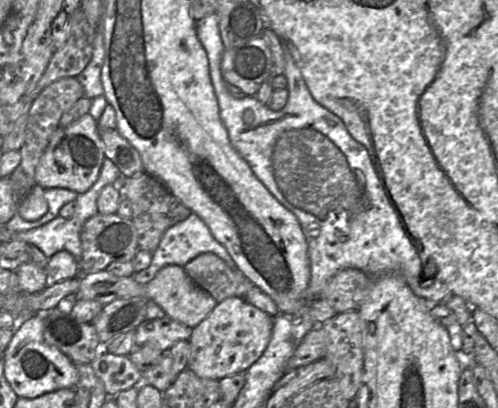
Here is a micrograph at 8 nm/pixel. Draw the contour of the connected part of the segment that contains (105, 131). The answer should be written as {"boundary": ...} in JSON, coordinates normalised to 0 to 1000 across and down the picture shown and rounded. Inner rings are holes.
{"boundary":[[[215,255],[203,287],[195,294],[195,304],[209,380],[233,404],[245,429],[263,436],[289,422],[279,373],[235,319],[231,275],[225,260]]]}

